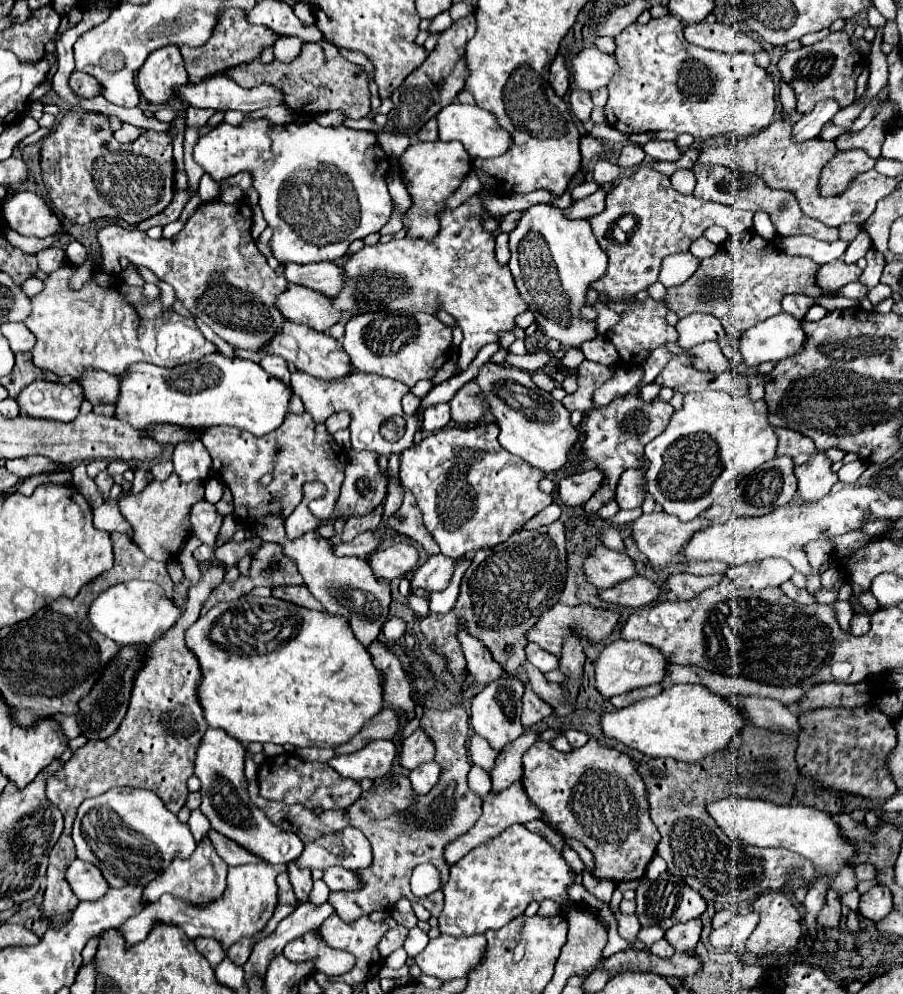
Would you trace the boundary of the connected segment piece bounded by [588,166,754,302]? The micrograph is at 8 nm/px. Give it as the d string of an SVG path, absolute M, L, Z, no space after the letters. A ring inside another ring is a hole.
M642 166L630 178L622 178L620 184L606 194L606 210L588 220L598 244L610 258L606 274L594 282L592 288L614 302L622 296L634 296L658 280L664 256L688 252L691 243L710 226L722 226L730 234L752 230L752 216L754 214L750 210L738 210L718 202L684 196L672 188L666 176L654 172L650 166ZM624 216L634 220L630 230L620 228L620 218Z

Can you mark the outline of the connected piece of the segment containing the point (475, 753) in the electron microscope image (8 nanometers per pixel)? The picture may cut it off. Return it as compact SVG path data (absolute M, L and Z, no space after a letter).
M474 734L470 738L470 744L468 744L468 752L470 752L470 758L474 764L482 766L484 770L492 770L494 766L494 760L498 756L496 750L492 750L492 746L488 746L488 742L484 738L480 738L478 734Z

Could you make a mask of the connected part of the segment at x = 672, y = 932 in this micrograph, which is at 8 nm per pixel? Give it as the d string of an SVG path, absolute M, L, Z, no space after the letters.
M692 918L684 924L676 924L666 930L666 940L676 948L676 952L684 952L686 948L694 948L702 934L702 920Z

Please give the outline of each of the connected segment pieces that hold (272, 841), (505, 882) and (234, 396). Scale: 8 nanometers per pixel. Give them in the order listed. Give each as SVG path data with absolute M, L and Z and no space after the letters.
M210 728L204 734L196 756L196 776L202 782L200 810L210 820L212 830L238 842L248 852L260 856L268 864L288 864L302 854L302 840L294 832L280 830L280 826L274 826L268 816L260 808L256 808L256 804L250 802L246 790L248 782L244 776L244 746L224 734L224 730Z
M514 824L450 866L449 880L442 887L445 901L438 930L452 936L474 936L488 928L502 928L508 920L520 916L530 902L550 898L564 906L564 902L570 902L568 888L572 884L574 874L560 850L522 824Z
M220 352L176 368L132 364L120 376L120 394L114 402L114 418L126 420L136 430L146 430L150 424L176 424L184 428L226 424L264 436L282 424L284 414L288 412L290 392L288 386L266 374L258 364L228 358Z

